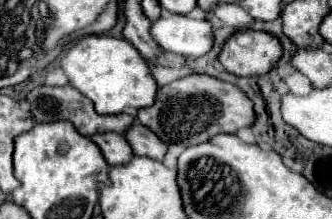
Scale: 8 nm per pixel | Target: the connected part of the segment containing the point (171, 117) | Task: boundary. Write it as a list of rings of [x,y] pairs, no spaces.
[[[191,73],[165,87],[159,87],[155,103],[151,107],[139,109],[137,119],[143,125],[135,121],[125,133],[125,139],[129,141],[133,153],[151,159],[163,159],[167,145],[171,143],[183,143],[185,147],[189,147],[209,141],[217,133],[235,133],[241,127],[251,127],[255,121],[255,113],[253,103],[239,87],[223,83],[209,75]]]

